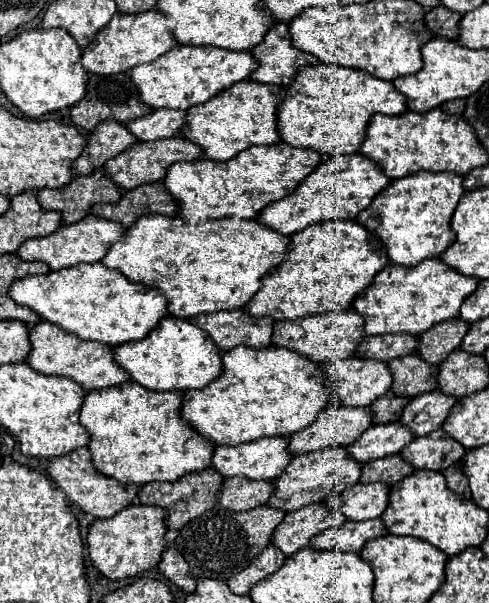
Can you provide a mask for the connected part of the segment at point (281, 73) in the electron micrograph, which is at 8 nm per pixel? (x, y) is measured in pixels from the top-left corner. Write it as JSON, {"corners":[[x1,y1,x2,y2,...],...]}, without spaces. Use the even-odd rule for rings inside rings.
{"corners":[[286,22,272,24,260,46,250,48,250,54,258,60,258,68,250,74,250,78,254,82,278,86,286,86,296,76,298,68,318,62,312,54,292,46]]}

